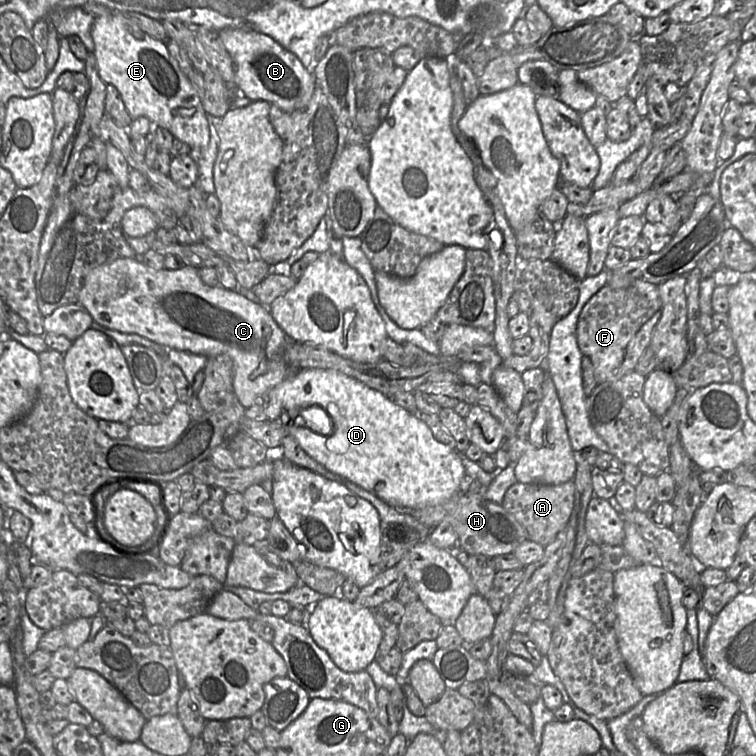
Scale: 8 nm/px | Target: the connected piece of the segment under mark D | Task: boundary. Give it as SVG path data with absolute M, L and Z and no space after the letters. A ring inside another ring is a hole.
M306 368L295 371L271 388L264 398L245 408L244 417L280 420L301 448L328 471L345 477L390 505L416 508L441 504L459 491L466 475L461 454L439 442L426 423L383 393L333 369ZM309 406L320 406L328 414L333 424L329 435L314 432L298 417Z

